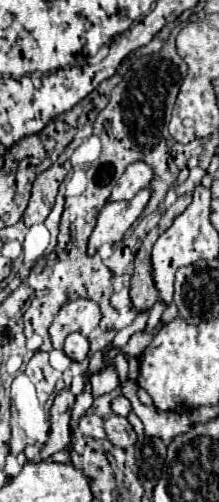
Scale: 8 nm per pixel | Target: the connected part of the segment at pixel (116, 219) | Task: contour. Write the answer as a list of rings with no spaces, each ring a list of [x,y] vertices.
[[[140,190],[132,200],[126,202],[110,202],[106,204],[98,218],[96,226],[88,238],[88,254],[94,256],[96,250],[102,244],[116,244],[122,240],[126,230],[136,222],[136,218],[142,214],[152,190]]]

